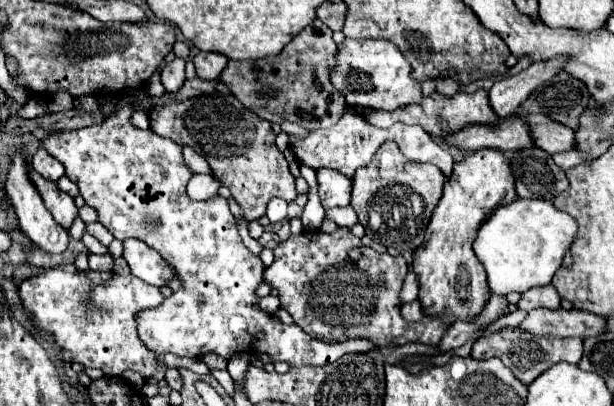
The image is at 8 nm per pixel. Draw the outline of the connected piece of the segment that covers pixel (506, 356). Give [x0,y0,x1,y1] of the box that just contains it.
[471,327,583,385]

